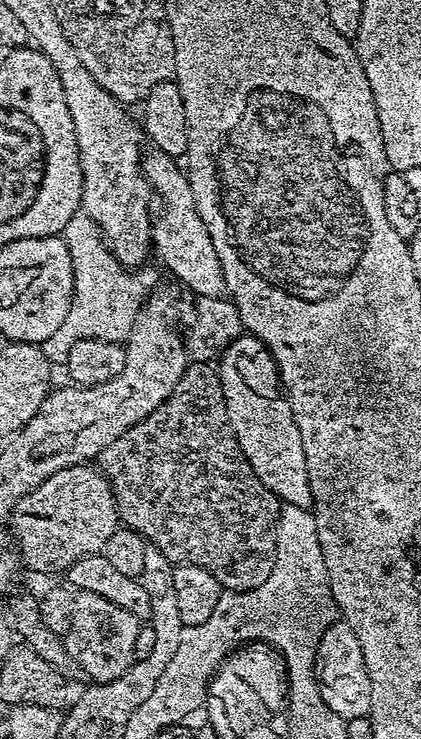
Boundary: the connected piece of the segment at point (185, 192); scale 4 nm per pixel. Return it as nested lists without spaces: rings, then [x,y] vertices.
[[[149,151],[143,157],[142,171],[148,180],[149,189],[154,190],[154,200],[158,208],[154,210],[152,221],[152,240],[154,256],[164,263],[164,268],[176,280],[181,280],[196,298],[220,298],[225,295],[222,262],[218,262],[218,250],[210,242],[210,230],[198,214],[194,194],[188,185],[188,173],[180,168],[173,157],[164,152]]]

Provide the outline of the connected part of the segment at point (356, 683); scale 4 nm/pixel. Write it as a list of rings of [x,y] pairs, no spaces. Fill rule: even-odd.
[[[337,622],[328,627],[326,634],[322,634],[316,651],[316,678],[320,682],[322,698],[334,714],[346,722],[363,716],[371,717],[370,674],[366,670],[366,658],[362,654],[358,634],[354,634],[348,624]]]

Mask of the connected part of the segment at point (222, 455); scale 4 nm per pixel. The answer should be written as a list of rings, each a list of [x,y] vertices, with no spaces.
[[[189,363],[178,386],[174,386],[170,398],[166,398],[166,402],[162,402],[162,406],[158,406],[158,410],[154,410],[154,414],[142,418],[142,422],[138,422],[130,430],[126,430],[126,434],[122,434],[122,438],[110,442],[110,446],[106,446],[106,450],[100,452],[98,467],[112,487],[120,524],[125,528],[132,528],[138,535],[143,536],[151,547],[162,550],[162,554],[166,554],[166,558],[170,558],[170,562],[174,566],[177,564],[202,566],[202,570],[210,570],[210,574],[214,574],[214,578],[218,578],[221,589],[234,592],[248,592],[251,588],[262,586],[262,582],[266,582],[266,578],[270,578],[270,574],[275,572],[278,559],[276,543],[278,542],[278,530],[282,523],[282,502],[271,490],[262,486],[260,479],[252,473],[250,462],[246,462],[246,454],[242,454],[242,450],[238,446],[238,438],[233,434],[228,421],[220,373],[211,363]]]

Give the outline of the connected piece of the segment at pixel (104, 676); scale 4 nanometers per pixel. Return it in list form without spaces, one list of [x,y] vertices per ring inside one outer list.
[[[79,593],[74,602],[70,630],[62,638],[69,661],[87,672],[89,681],[104,684],[118,678],[136,660],[134,642],[141,623],[141,620],[134,618],[134,614],[130,614],[130,610],[122,610],[122,606],[106,602],[102,594]]]

